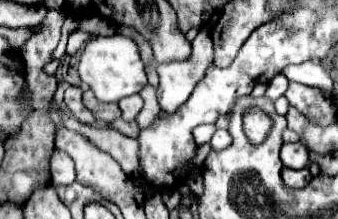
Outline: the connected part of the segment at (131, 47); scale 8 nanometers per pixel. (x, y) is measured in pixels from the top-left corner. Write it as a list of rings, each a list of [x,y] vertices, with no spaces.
[[[119,33],[111,37],[93,37],[87,41],[79,61],[79,75],[81,81],[87,83],[95,97],[103,103],[117,103],[127,95],[139,93],[147,85],[145,65],[141,61],[135,41]]]

